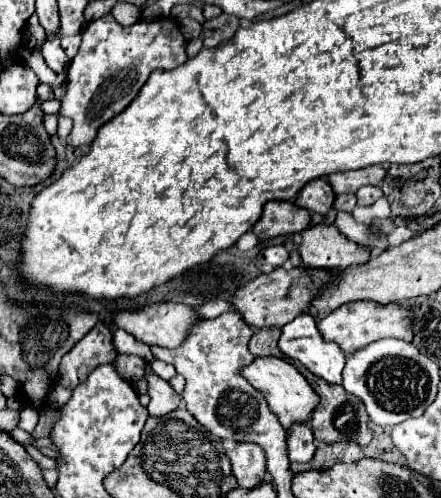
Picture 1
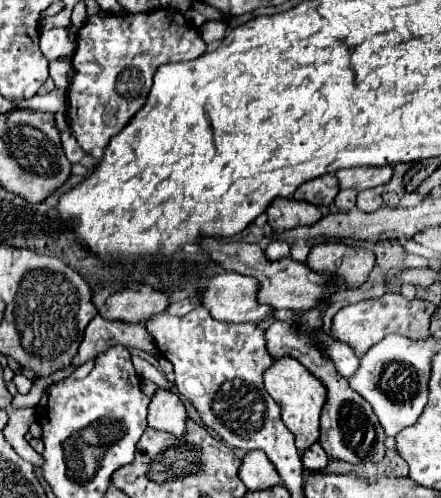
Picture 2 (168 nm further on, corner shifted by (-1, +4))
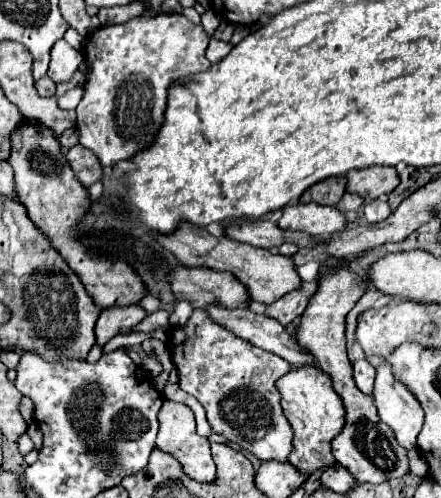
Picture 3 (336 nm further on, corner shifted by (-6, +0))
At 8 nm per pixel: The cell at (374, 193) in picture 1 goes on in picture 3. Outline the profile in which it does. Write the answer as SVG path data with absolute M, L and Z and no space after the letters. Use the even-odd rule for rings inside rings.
M377 198L377 200L371 200L369 204L365 204L363 214L365 214L365 220L373 224L373 222L385 220L391 214L391 208L389 208L389 204L385 200L379 200Z

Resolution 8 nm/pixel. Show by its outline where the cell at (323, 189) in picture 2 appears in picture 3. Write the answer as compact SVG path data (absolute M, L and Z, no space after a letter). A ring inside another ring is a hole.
M335 176L335 178L327 178L323 182L317 182L315 186L311 186L303 196L301 202L317 202L323 206L335 206L341 196L345 192L345 176Z

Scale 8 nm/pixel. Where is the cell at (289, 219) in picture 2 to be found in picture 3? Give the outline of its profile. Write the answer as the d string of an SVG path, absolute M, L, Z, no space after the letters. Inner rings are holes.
M295 204L285 206L283 216L279 218L279 228L283 230L301 230L311 236L331 236L347 226L347 218L331 206L321 204Z

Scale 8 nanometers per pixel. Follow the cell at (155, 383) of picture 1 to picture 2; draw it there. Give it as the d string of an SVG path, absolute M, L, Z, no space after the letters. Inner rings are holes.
M158 388L148 408L148 426L154 430L168 432L176 438L184 438L186 420L188 420L188 414L180 396Z

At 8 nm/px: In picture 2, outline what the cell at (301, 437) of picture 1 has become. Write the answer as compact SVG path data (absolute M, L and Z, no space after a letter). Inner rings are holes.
M316 442L310 450L306 450L306 454L302 456L302 462L304 462L304 468L308 468L312 472L320 472L320 470L324 470L328 466L330 458L324 452L324 448Z

